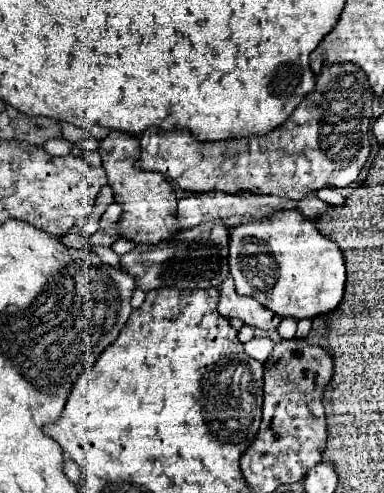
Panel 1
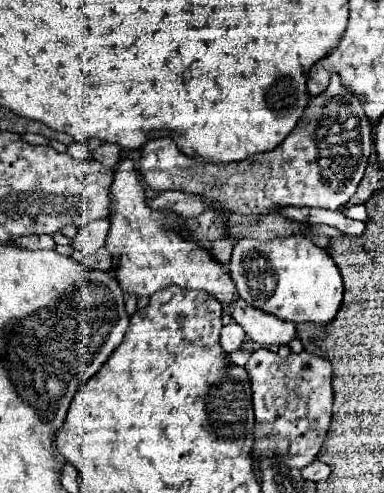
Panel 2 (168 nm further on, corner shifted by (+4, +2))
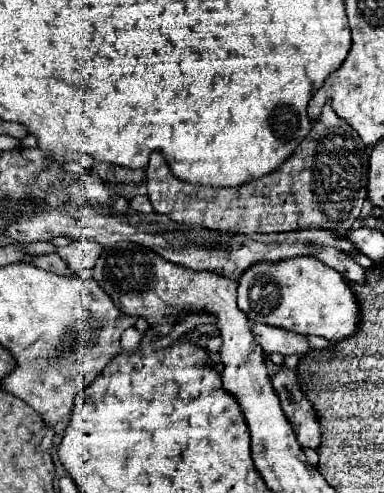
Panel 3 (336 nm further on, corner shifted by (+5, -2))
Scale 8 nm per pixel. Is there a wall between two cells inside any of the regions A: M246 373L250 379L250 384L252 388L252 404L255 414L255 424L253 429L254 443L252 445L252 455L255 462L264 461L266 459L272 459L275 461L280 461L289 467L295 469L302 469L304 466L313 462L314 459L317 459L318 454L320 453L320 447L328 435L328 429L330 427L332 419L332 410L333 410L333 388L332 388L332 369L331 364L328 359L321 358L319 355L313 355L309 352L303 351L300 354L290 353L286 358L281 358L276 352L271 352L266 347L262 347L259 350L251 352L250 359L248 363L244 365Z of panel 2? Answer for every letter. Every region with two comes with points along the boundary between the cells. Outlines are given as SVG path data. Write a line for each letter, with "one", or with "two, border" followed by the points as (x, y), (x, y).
A: one

